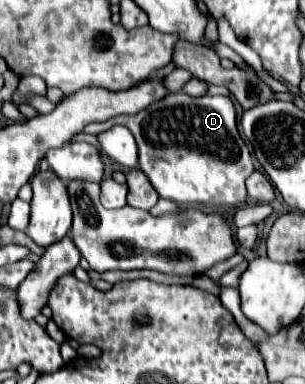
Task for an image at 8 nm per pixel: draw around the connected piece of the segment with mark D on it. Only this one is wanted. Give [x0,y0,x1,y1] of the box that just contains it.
[108,91,254,205]

